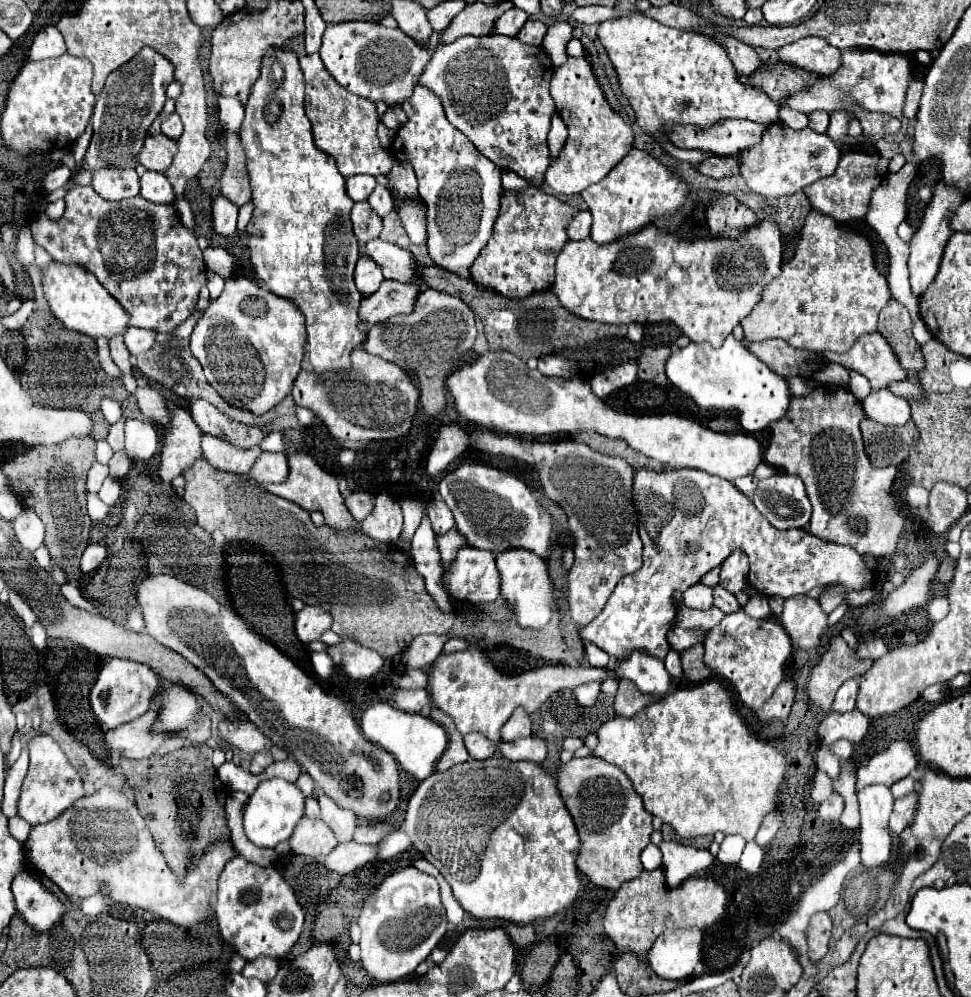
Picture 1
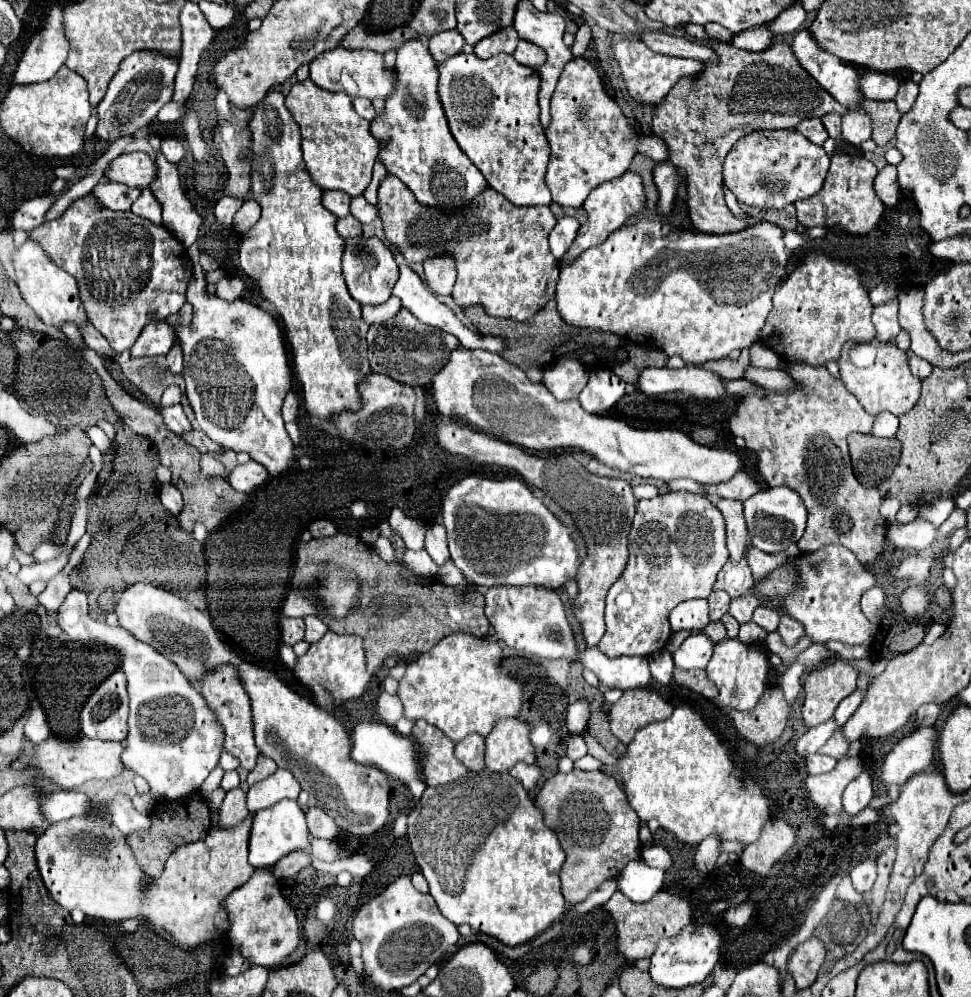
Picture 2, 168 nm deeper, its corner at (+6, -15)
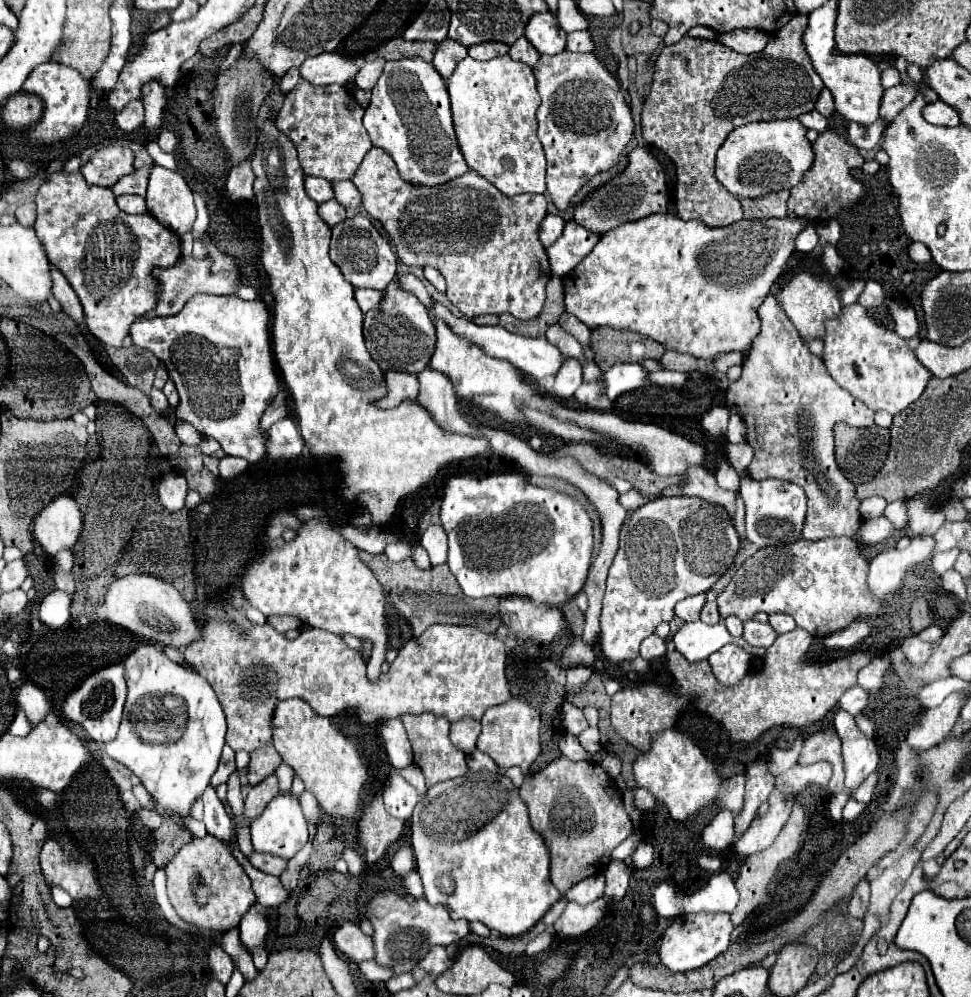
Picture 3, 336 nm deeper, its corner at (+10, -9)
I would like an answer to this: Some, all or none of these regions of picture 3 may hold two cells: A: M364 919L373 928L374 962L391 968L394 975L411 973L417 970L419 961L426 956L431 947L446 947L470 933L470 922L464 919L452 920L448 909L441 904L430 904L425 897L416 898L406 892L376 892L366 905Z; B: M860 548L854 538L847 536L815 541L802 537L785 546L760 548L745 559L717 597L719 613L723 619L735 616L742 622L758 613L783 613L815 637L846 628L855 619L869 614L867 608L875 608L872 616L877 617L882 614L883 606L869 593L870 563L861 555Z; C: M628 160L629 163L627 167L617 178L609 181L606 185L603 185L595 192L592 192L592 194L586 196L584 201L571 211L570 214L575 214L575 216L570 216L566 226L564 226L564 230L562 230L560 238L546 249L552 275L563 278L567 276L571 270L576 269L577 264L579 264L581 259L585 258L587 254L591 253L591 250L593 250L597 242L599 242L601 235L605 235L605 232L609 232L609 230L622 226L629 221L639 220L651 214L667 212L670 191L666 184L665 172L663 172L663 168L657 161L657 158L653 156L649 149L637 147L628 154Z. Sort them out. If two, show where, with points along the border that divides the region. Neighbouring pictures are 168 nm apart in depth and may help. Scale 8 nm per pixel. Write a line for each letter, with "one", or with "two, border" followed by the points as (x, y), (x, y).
A: one
B: one
C: two, border (569, 219), (585, 227), (600, 235)

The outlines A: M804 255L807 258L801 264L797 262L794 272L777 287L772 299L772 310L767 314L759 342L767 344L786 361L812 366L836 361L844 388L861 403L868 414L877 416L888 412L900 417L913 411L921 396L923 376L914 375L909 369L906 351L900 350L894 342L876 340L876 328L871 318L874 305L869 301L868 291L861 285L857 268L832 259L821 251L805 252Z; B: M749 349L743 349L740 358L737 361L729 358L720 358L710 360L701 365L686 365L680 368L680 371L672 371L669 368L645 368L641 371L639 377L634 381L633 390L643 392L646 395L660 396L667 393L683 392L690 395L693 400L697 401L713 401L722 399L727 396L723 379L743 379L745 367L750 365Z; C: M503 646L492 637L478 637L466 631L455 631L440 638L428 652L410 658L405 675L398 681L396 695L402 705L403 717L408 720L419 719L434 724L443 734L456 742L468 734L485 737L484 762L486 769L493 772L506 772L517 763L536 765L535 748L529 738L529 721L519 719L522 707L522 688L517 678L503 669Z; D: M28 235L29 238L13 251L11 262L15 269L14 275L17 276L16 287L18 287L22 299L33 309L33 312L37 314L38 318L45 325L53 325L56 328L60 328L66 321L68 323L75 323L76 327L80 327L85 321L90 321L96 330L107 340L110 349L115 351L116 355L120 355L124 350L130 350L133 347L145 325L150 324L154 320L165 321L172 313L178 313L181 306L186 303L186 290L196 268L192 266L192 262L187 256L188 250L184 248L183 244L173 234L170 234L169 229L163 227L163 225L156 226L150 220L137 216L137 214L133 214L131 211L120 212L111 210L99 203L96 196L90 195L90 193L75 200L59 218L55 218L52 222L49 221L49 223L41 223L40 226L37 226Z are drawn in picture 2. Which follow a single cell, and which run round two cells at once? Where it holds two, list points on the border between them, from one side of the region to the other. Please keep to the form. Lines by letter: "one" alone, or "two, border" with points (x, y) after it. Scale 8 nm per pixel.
A: two, border (875, 339), (856, 343), (848, 340), (840, 349), (837, 361)
B: two, border (699, 366), (715, 372), (722, 379)
C: two, border (517, 717), (501, 718), (485, 737)
D: two, border (29, 237), (76, 282), (78, 296), (88, 320)

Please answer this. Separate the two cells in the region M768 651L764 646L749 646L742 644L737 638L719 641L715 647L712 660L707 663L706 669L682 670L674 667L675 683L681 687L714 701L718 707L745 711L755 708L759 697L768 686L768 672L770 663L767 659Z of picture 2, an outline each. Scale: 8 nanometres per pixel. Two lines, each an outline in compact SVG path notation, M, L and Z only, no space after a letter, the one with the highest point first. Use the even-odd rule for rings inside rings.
M725 637L725 640L718 642L712 660L706 666L707 677L718 688L715 701L718 707L739 711L755 708L759 697L768 686L767 674L770 670L768 654L766 647L742 644L737 638Z
M674 667L673 674L674 682L678 683L681 687L686 687L704 696L709 701L716 701L718 688L707 677L706 669L682 670L682 668Z

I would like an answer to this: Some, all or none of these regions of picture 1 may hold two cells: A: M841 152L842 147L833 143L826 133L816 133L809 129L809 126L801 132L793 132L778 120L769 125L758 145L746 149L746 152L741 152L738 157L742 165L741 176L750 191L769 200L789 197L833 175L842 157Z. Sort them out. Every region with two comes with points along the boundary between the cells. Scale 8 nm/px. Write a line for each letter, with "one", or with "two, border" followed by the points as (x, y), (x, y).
A: one

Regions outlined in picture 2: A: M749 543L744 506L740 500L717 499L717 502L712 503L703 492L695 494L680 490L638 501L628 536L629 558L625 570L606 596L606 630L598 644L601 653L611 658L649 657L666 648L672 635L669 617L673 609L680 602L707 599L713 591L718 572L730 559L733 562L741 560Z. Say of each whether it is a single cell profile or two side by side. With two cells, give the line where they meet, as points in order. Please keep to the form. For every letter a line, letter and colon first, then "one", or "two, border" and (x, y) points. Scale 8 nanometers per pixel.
A: two, border (714, 503), (723, 518), (725, 544), (730, 558)

